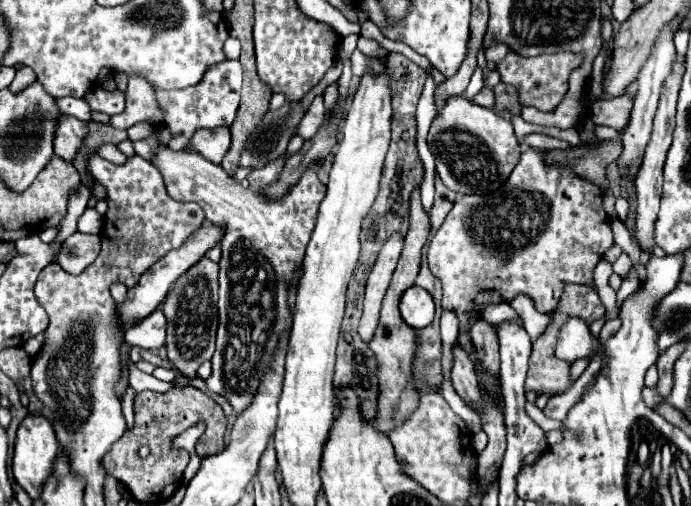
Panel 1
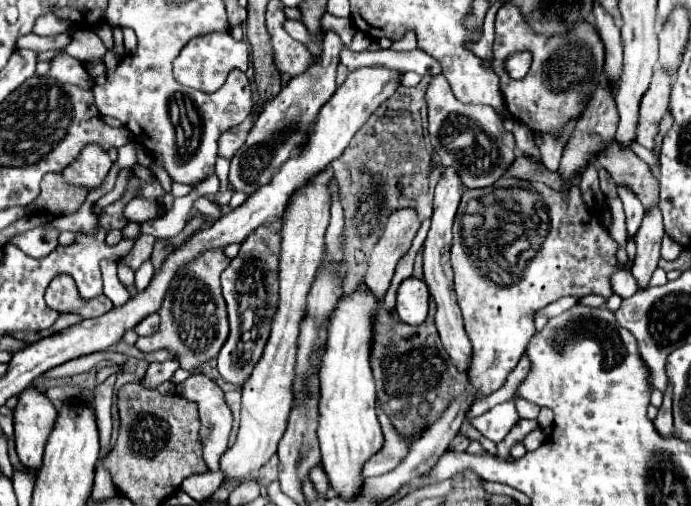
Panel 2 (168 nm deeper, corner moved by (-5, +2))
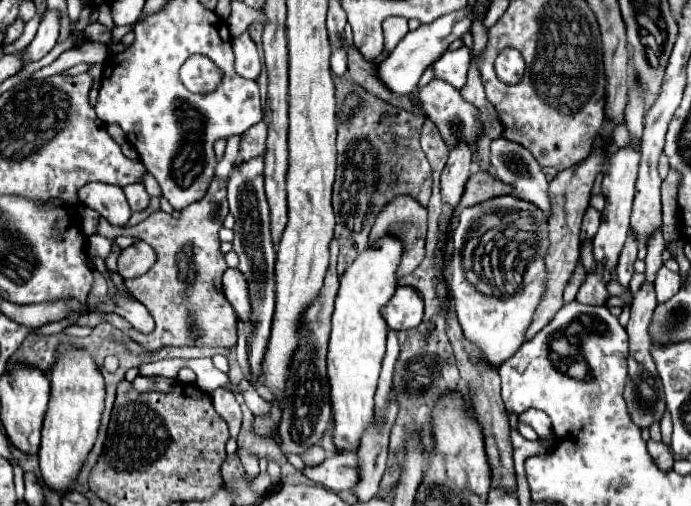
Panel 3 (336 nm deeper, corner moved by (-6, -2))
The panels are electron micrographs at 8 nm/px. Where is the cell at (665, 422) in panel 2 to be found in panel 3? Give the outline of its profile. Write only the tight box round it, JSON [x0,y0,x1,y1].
[648,440,674,470]

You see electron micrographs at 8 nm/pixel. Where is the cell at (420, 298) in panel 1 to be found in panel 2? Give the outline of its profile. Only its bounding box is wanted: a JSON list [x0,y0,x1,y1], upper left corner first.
[397,278,429,326]

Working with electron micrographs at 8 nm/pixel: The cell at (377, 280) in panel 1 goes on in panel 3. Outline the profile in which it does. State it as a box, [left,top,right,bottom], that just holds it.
[370,198,426,278]

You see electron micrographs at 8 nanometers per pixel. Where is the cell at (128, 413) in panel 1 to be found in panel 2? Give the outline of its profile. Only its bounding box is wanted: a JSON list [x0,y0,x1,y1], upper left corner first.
[141,360,180,388]

